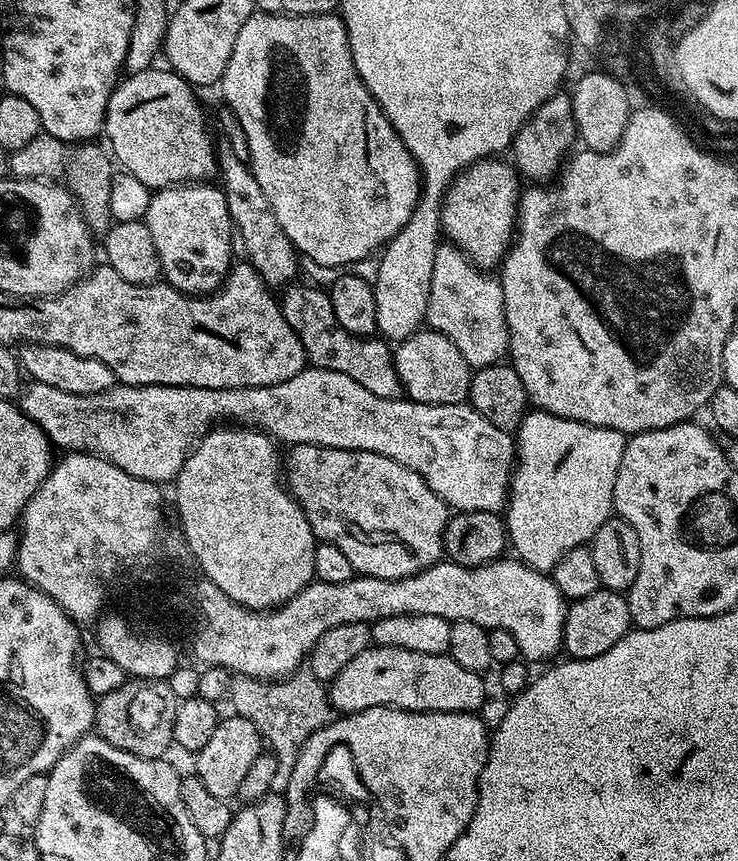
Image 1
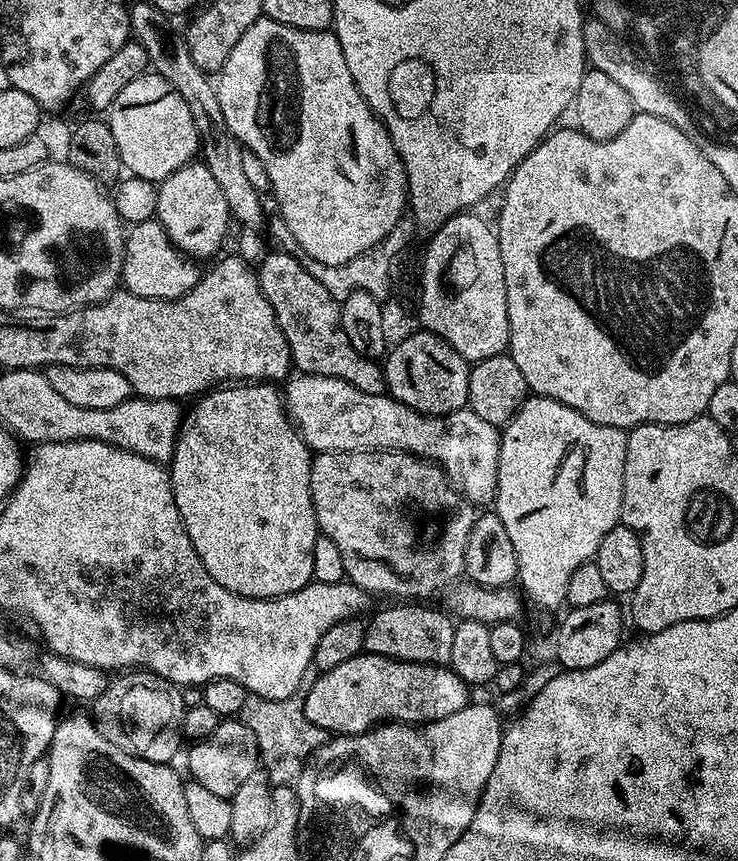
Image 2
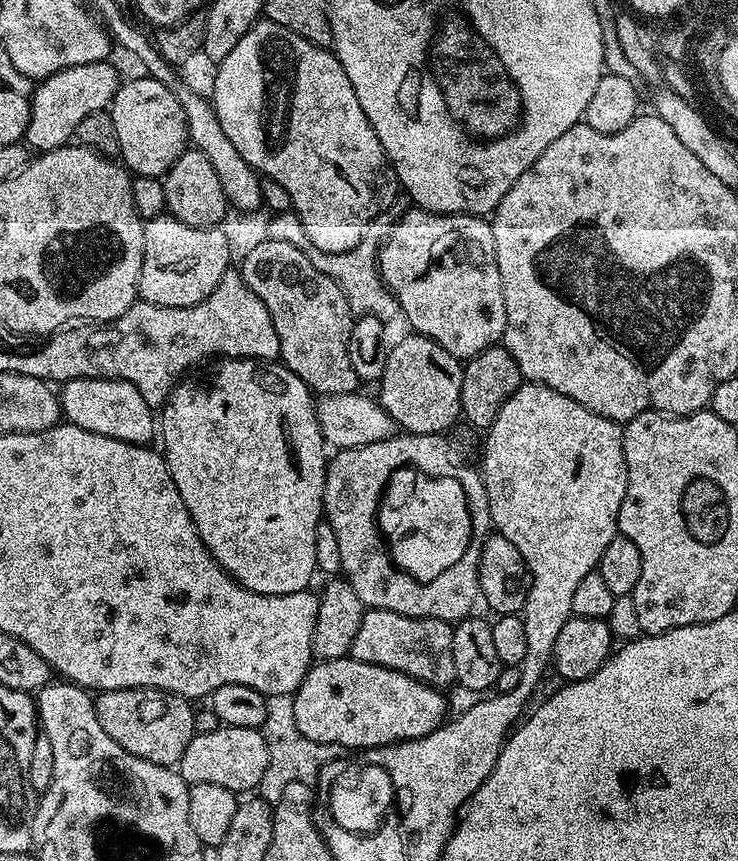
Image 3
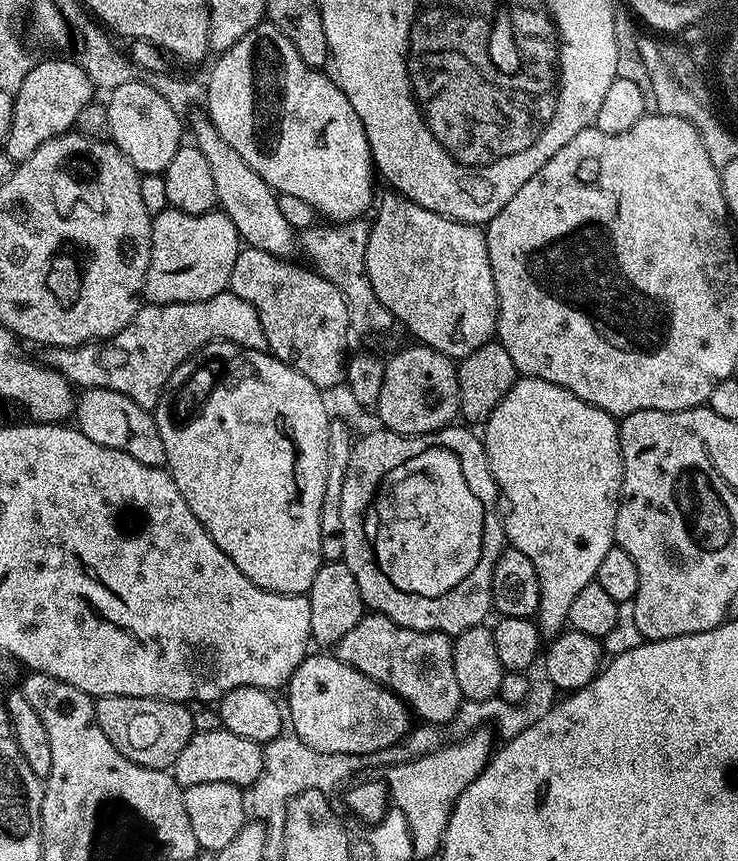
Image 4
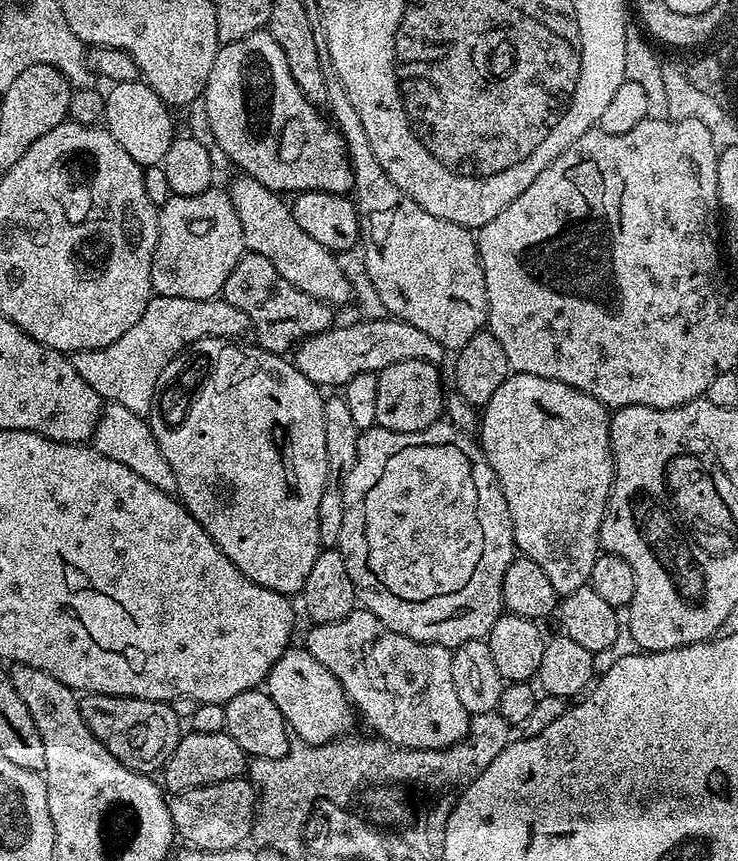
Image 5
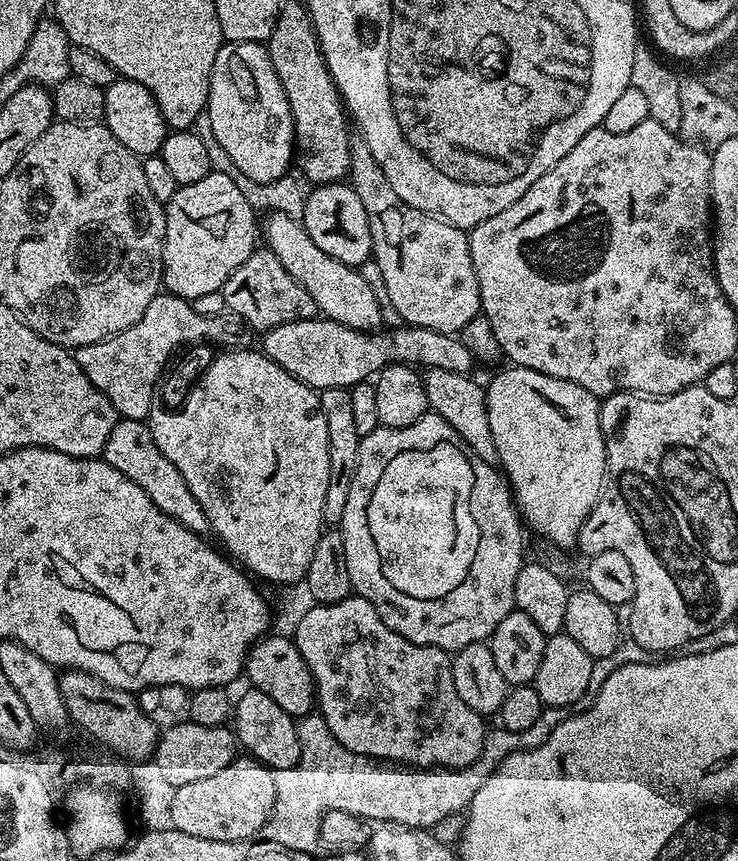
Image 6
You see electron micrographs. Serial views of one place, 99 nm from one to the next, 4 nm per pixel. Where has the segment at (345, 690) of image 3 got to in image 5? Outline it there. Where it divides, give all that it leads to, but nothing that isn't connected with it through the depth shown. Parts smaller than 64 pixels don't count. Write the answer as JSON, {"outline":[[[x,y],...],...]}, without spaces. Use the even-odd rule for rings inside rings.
{"outline":[[[290,646],[278,658],[266,681],[268,696],[282,710],[282,718],[288,723],[291,735],[305,745],[330,744],[349,735],[352,723],[358,717],[348,695],[342,690],[338,678],[318,662],[307,650],[307,647]]]}

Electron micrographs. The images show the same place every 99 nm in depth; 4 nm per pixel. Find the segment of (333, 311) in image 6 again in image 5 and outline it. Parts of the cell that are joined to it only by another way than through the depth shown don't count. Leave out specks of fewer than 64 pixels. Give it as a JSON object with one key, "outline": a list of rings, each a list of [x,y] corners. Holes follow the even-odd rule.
{"outline":[[[240,174],[237,177],[232,188],[227,189],[227,194],[232,200],[234,214],[238,214],[238,222],[242,222],[245,249],[262,254],[262,258],[267,258],[270,266],[274,266],[274,270],[278,270],[286,282],[303,293],[332,306],[349,303],[352,291],[346,274],[342,274],[342,268],[336,261],[337,253],[314,242],[314,238],[310,238],[310,234],[306,234],[306,230],[294,222],[292,209],[283,195],[270,191],[252,176]]]}

